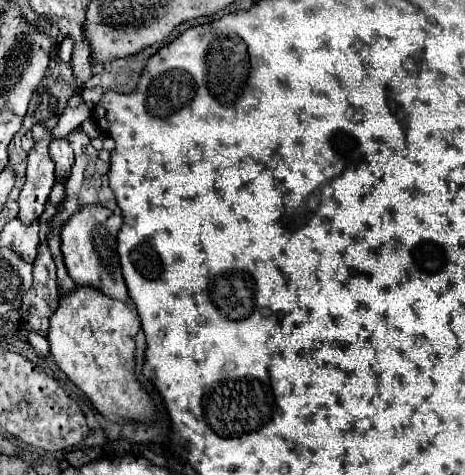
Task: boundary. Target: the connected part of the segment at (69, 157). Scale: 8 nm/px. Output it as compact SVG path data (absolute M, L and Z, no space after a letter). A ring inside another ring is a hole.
M52 140L50 144L50 158L56 164L56 180L66 182L70 176L70 168L74 164L74 152L68 140Z

